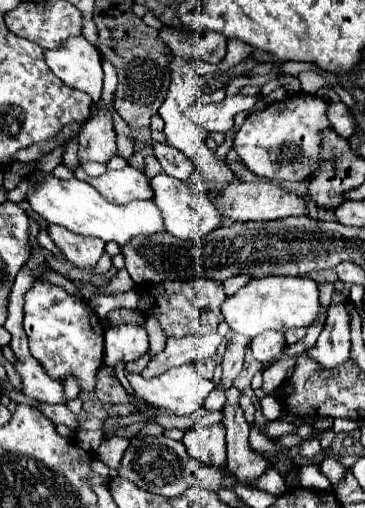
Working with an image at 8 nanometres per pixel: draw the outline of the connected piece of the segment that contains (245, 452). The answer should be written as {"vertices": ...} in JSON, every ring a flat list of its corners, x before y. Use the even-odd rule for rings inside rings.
{"vertices":[[227,390,227,406,223,408,223,424,227,428,227,468,233,476,251,482,269,468,269,462,255,454,249,446,249,426,243,418,239,398,241,390]]}

